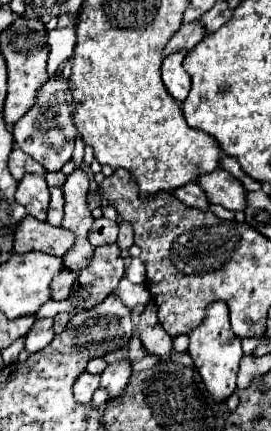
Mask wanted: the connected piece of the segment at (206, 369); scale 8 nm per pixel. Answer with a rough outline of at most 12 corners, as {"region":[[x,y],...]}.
{"region":[[211,303],[189,355],[215,401],[235,391],[241,339]]}

